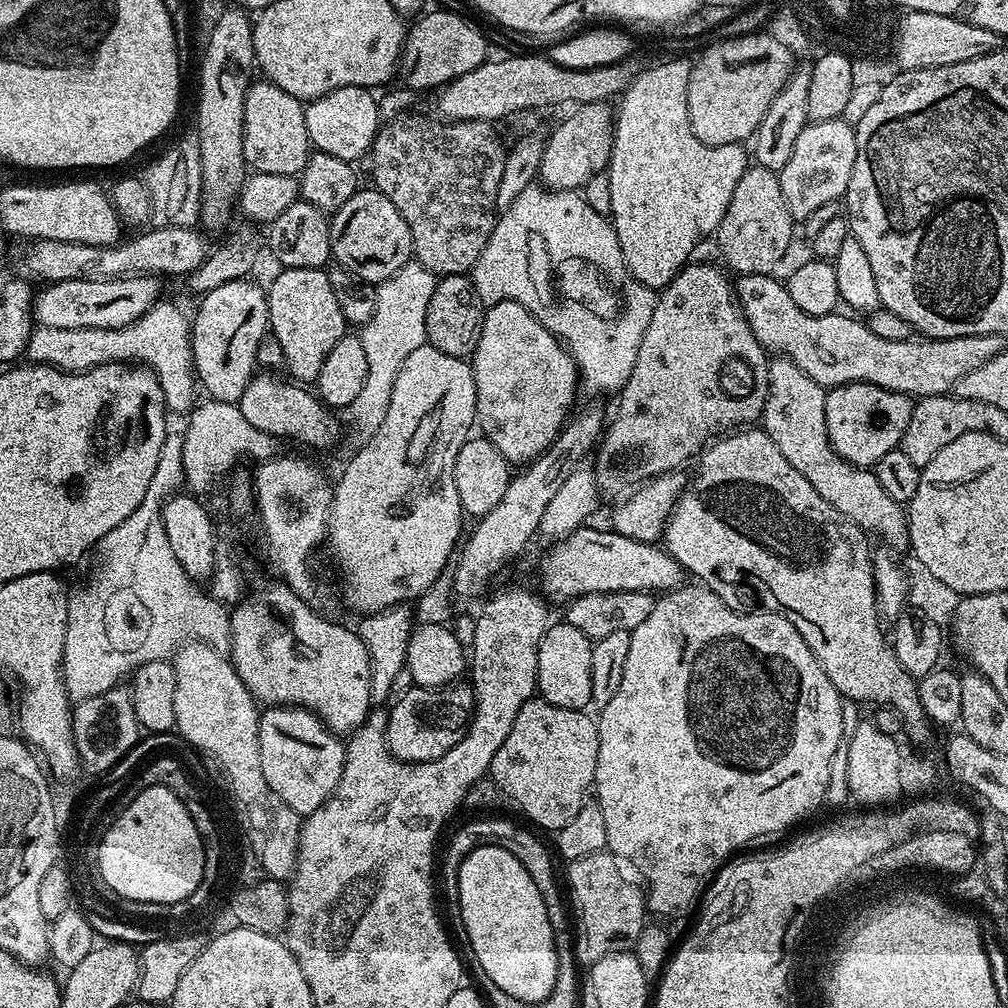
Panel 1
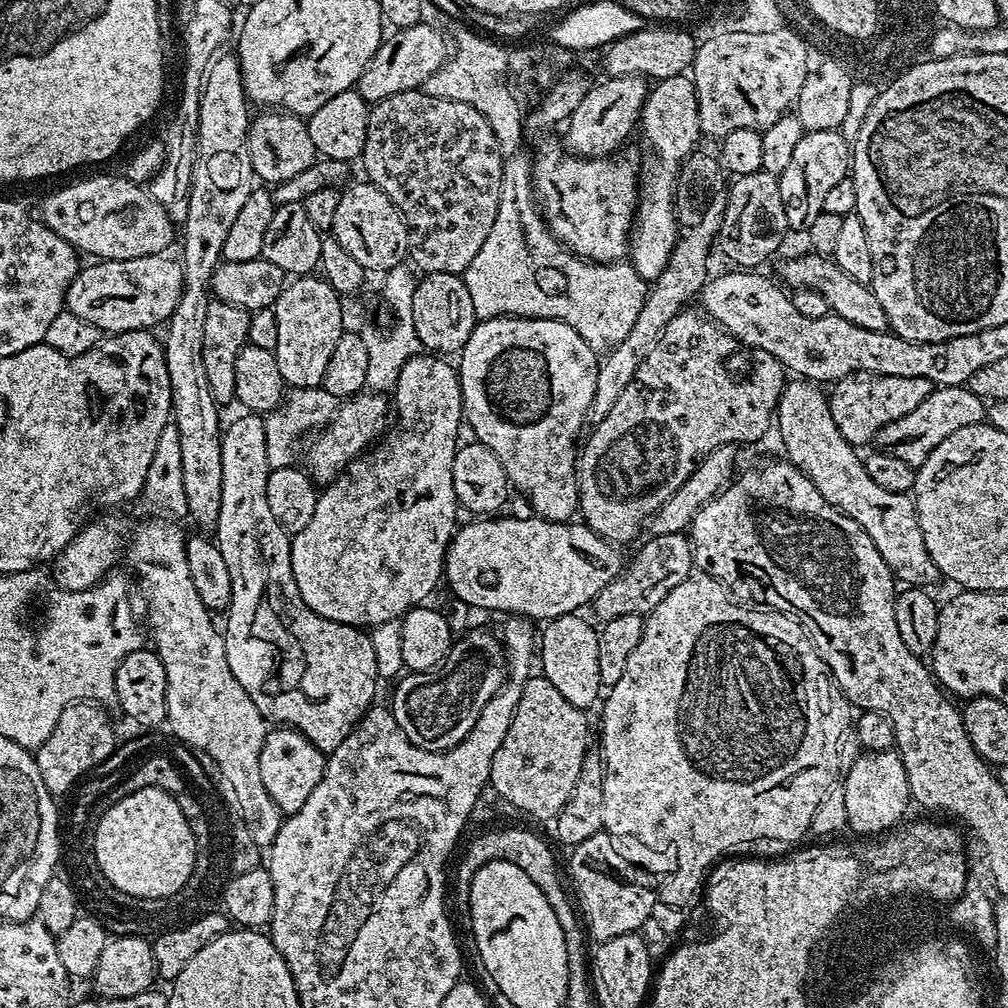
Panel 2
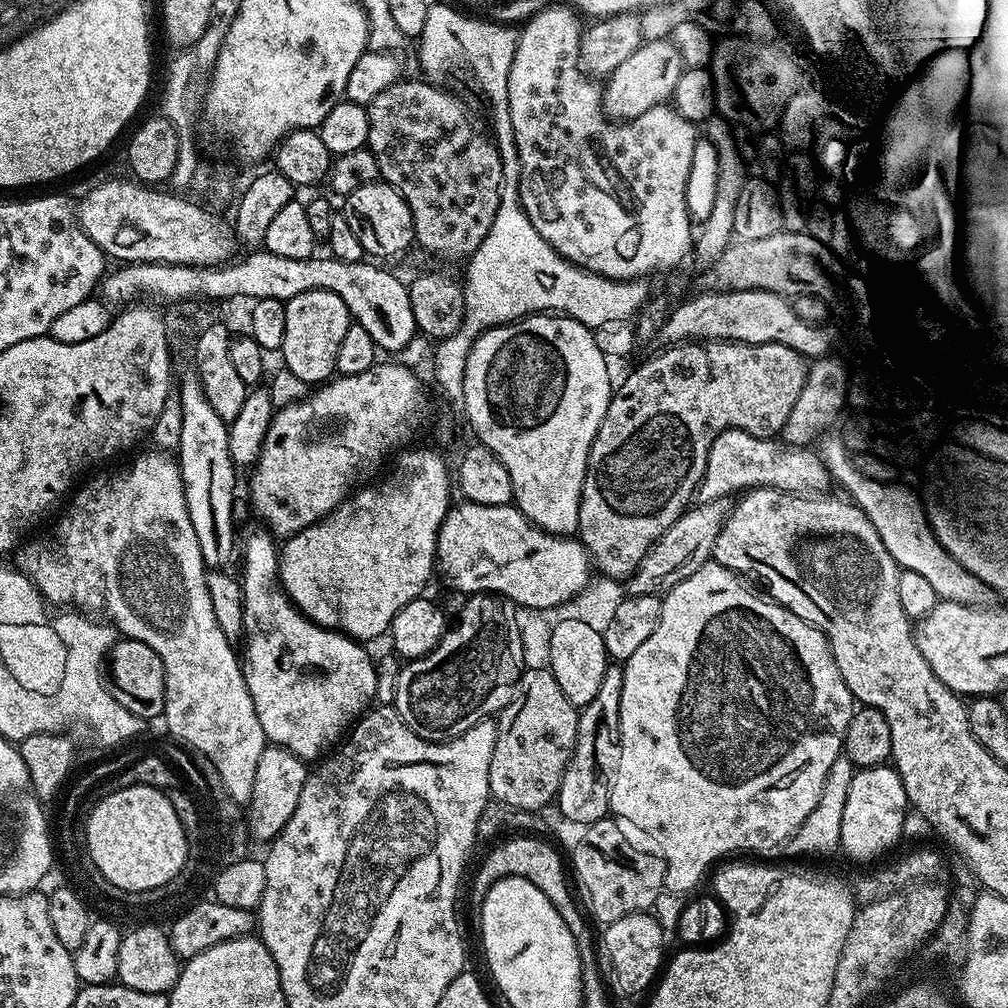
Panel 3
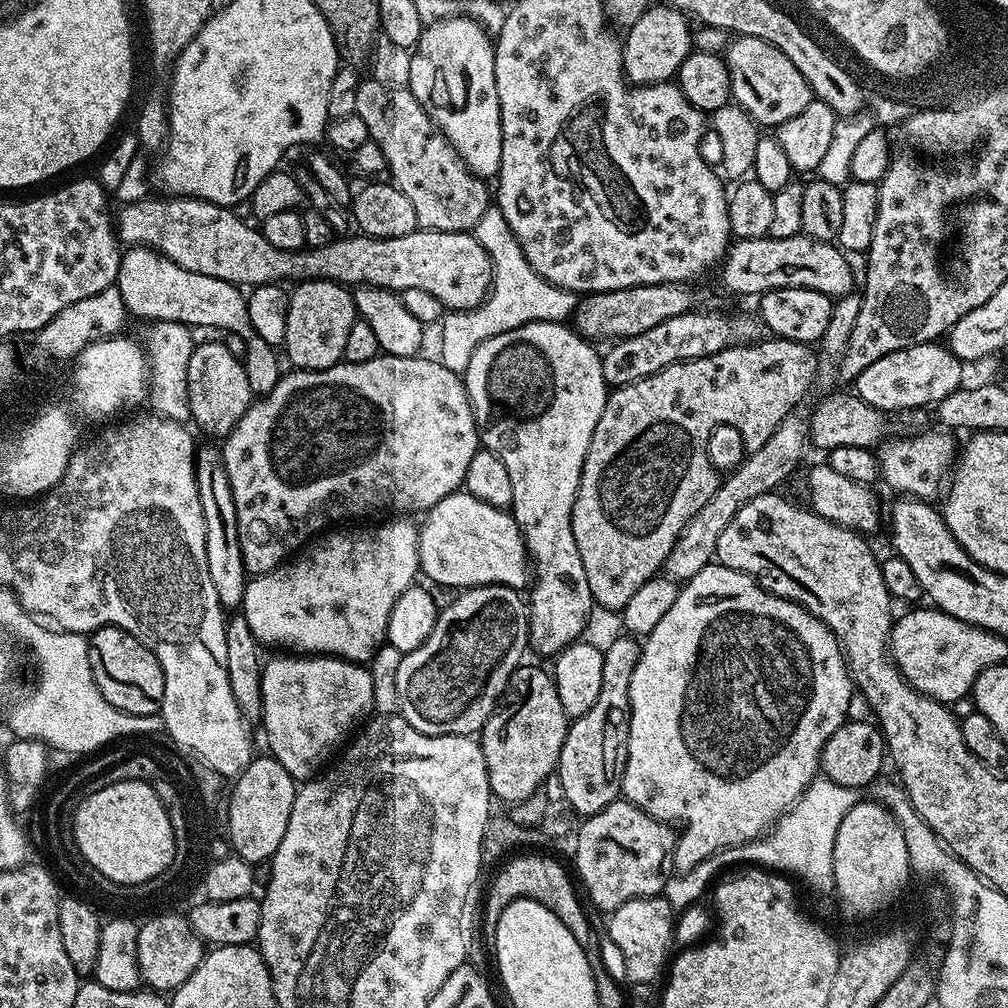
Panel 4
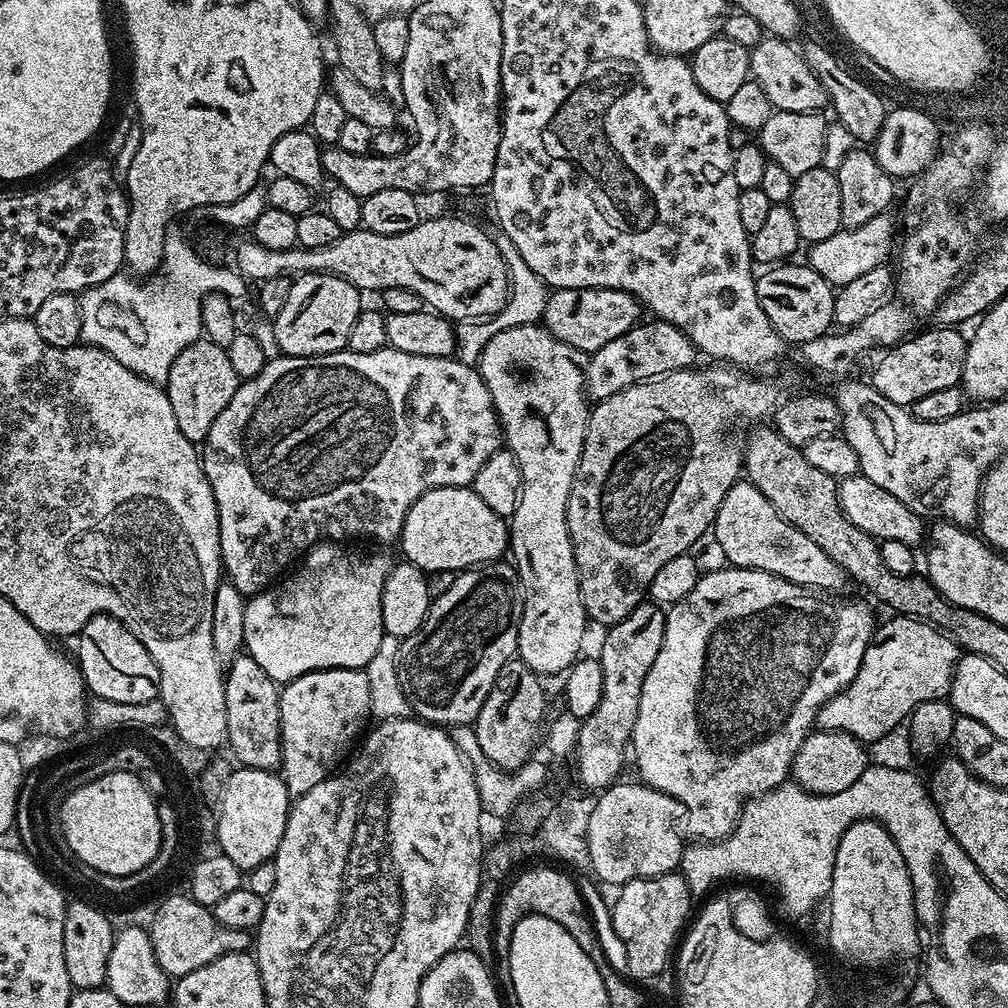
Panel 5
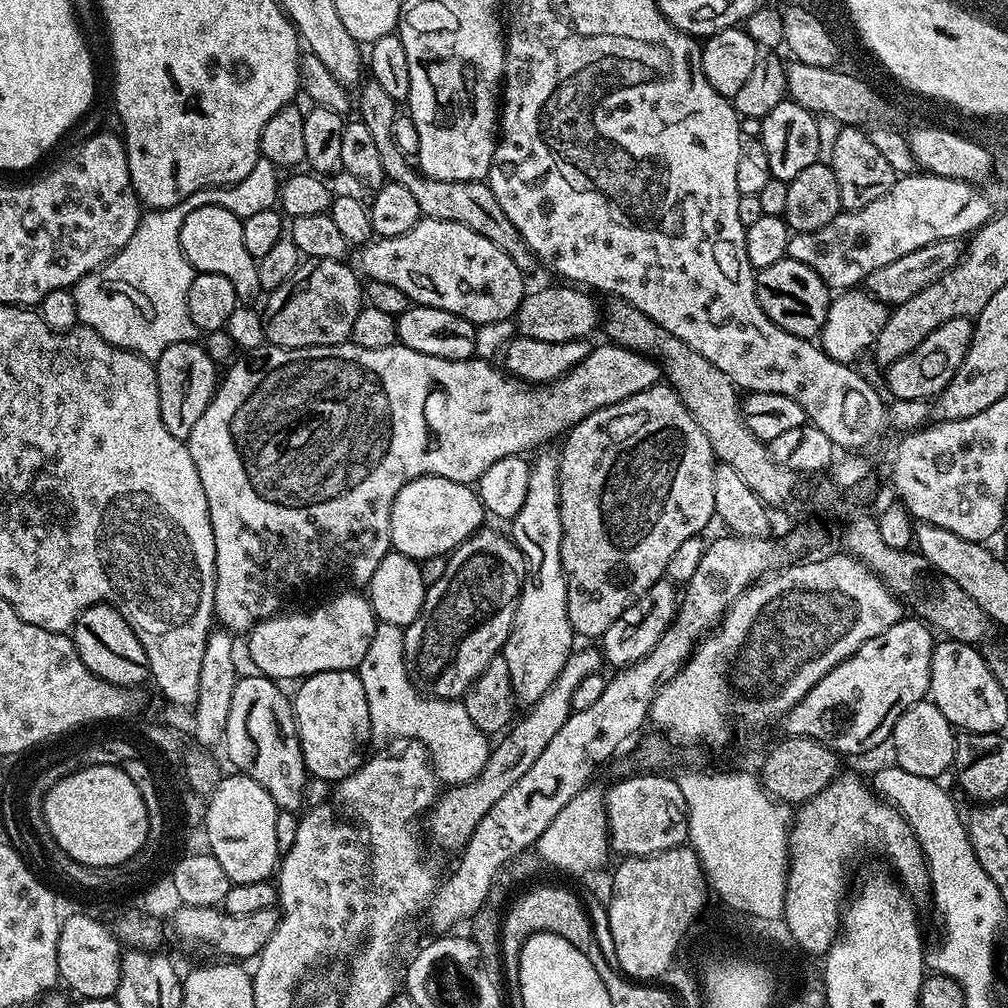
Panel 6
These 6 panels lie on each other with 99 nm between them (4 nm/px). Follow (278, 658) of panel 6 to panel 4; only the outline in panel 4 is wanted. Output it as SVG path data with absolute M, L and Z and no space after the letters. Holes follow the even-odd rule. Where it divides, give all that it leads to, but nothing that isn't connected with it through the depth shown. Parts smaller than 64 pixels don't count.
M388 518L385 519L388 520L385 524L380 524L377 528L368 528L365 532L329 531L327 534L321 535L315 542L309 543L303 551L293 555L291 559L278 565L274 570L253 575L244 586L242 614L246 618L246 622L250 622L250 630L254 634L256 641L264 646L267 646L267 644L285 644L288 647L285 649L296 654L323 654L353 662L371 661L377 649L385 643L388 634L388 623L390 622L390 610L394 606L394 602L407 588L413 587L417 583L416 576L418 577L420 572L420 559L418 558L420 529L415 519L413 521L404 519L408 518Z

